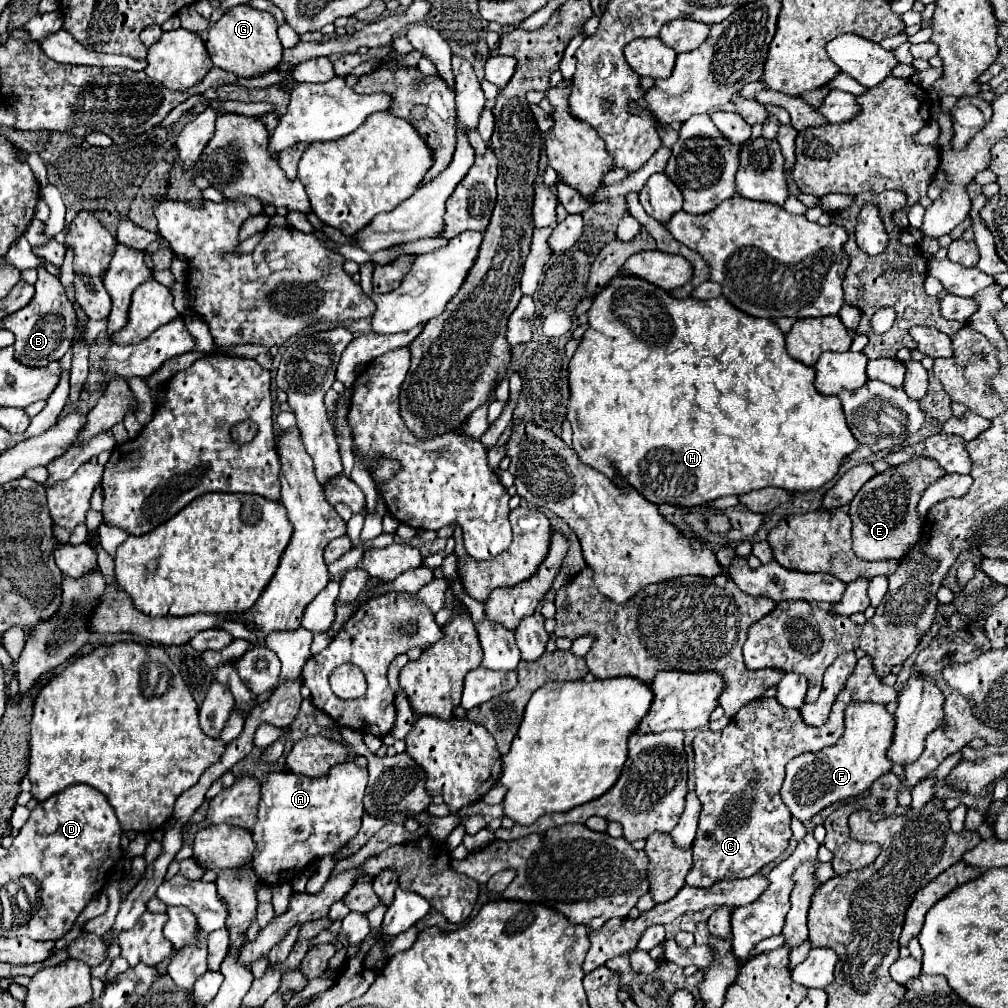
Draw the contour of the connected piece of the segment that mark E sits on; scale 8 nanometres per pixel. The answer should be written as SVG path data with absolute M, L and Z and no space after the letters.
M916 456L900 466L872 476L872 480L868 480L864 488L860 488L850 504L850 516L854 524L854 554L862 560L900 560L902 556L906 556L912 544L920 540L922 532L922 520L916 512L918 500L922 498L924 490L944 474L946 472L936 464L936 460L930 460L928 456Z

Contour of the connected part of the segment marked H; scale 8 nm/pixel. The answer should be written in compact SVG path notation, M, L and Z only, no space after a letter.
M616 274L608 286L602 288L600 294L592 300L588 310L588 330L584 332L572 360L568 366L568 384L570 384L570 400L568 400L568 420L574 430L572 448L580 456L580 460L588 466L596 466L608 478L616 478L620 474L626 478L626 484L636 488L646 500L654 504L672 504L678 508L692 508L714 502L720 496L728 494L746 494L752 490L760 490L766 486L780 486L790 492L816 490L838 472L844 456L858 448L856 438L846 428L846 418L842 412L842 404L838 396L822 396L814 386L814 368L794 360L786 352L784 332L776 326L774 320L752 318L746 312L738 312L724 296L712 300L678 300L670 296L668 290L658 288L656 284L632 276L632 274Z

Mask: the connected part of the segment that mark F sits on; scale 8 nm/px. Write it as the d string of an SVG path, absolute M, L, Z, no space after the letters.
M856 702L846 708L846 730L842 738L824 750L804 752L792 758L786 766L786 778L780 790L782 800L790 808L792 816L800 822L812 820L826 806L854 798L868 790L874 780L890 772L892 762L886 760L886 750L892 744L892 714L886 706L872 702Z

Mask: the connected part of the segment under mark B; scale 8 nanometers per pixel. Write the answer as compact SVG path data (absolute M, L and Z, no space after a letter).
M44 266L37 268L38 280L35 283L34 298L18 312L4 318L4 328L16 336L16 360L26 366L46 366L52 360L60 360L76 332L76 310L66 298L64 286L56 276L52 276Z

